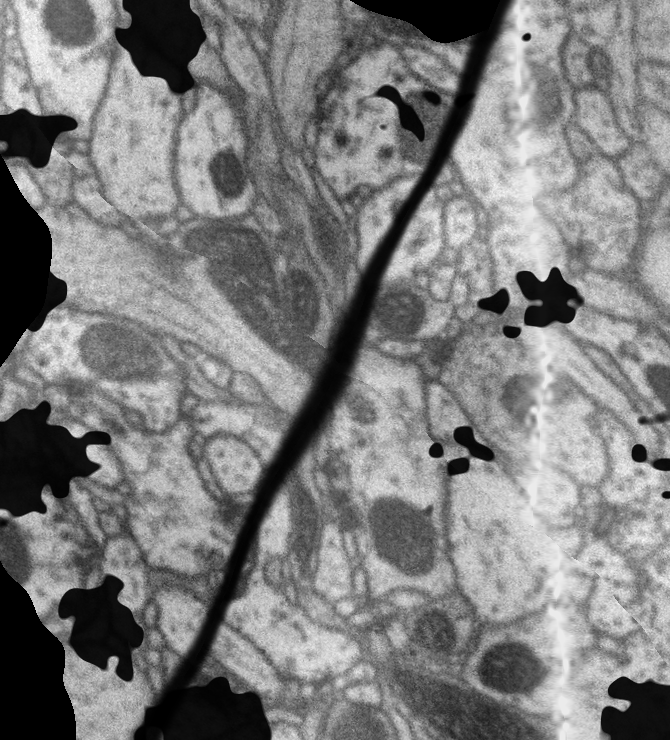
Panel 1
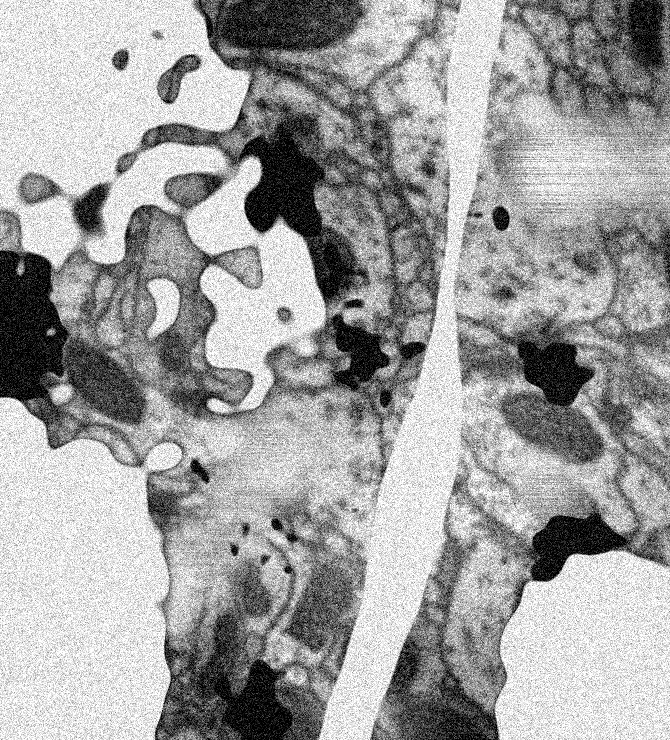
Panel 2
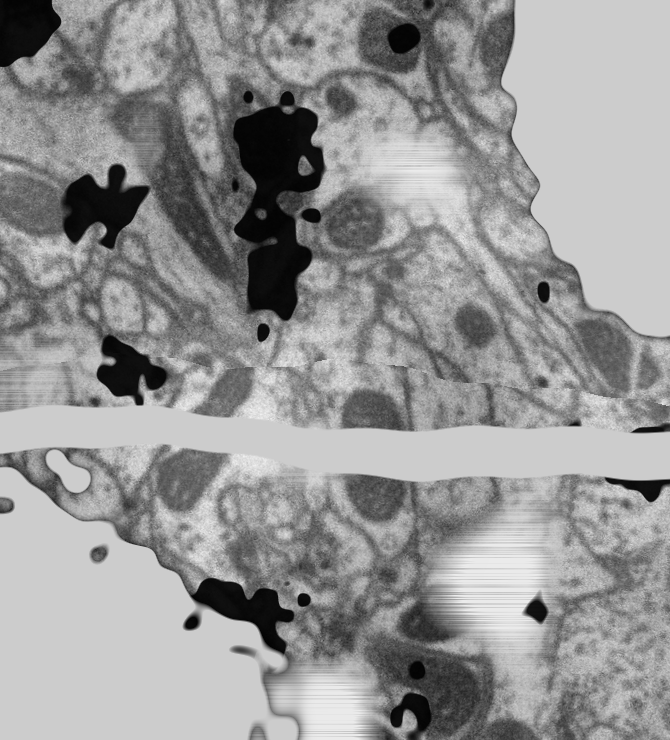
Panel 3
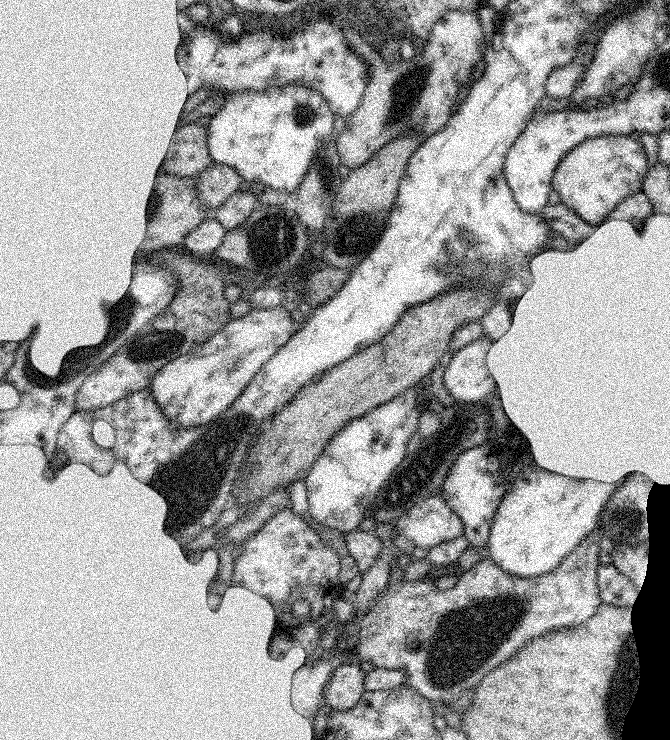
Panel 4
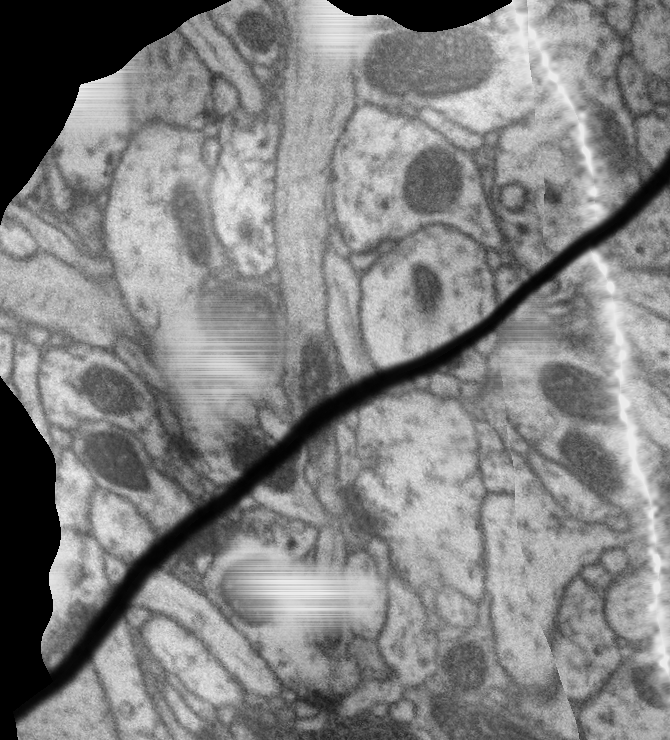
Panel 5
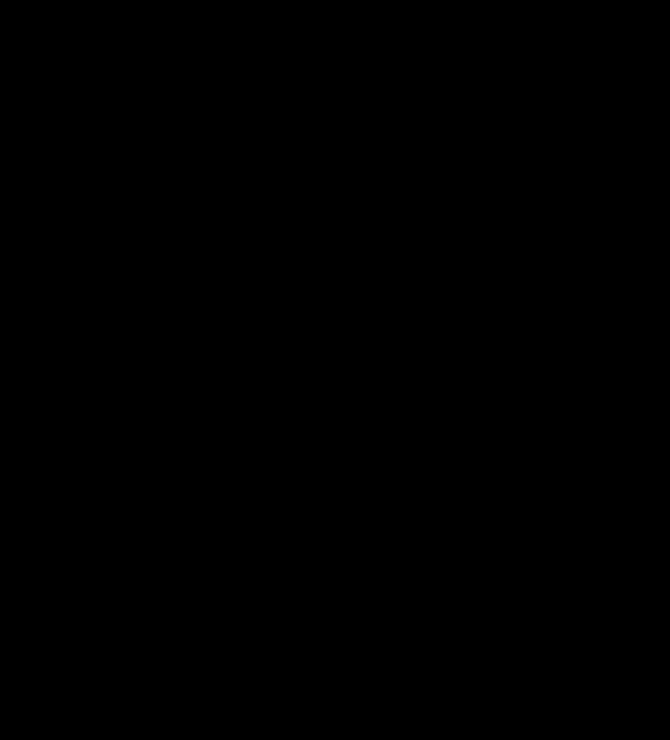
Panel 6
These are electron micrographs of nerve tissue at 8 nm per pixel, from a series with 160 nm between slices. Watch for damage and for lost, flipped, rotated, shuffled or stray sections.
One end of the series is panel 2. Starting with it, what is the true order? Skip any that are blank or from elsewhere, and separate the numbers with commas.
2, 5, 1, 3, 4

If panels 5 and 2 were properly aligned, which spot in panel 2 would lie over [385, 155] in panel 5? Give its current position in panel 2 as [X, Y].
[259, 102]

